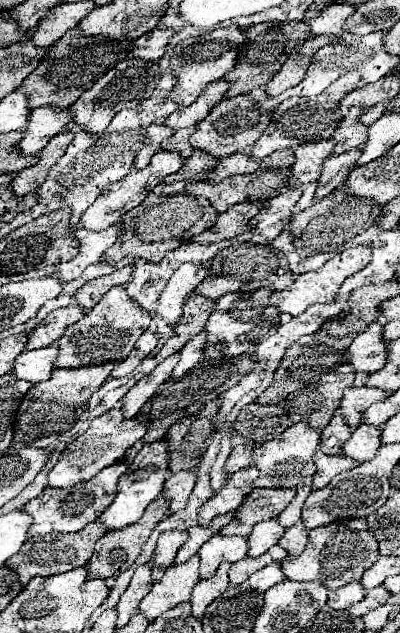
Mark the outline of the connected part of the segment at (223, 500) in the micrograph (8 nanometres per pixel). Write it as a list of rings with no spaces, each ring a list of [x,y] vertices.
[[[250,467],[250,469],[242,469],[242,471],[236,471],[228,485],[216,493],[200,511],[200,525],[208,525],[216,515],[222,515],[222,513],[230,513],[230,511],[236,511],[244,499],[252,493],[254,489],[254,481],[258,477],[258,469],[256,467]]]

